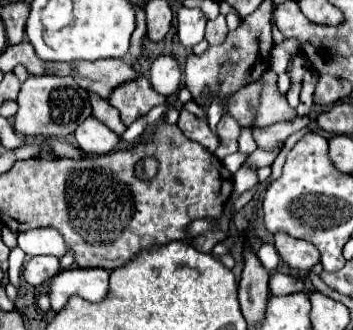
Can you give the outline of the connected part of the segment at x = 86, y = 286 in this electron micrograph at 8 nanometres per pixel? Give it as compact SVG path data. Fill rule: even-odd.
M65 269L47 283L51 309L61 311L71 295L87 301L101 301L109 289L109 271L105 269Z

